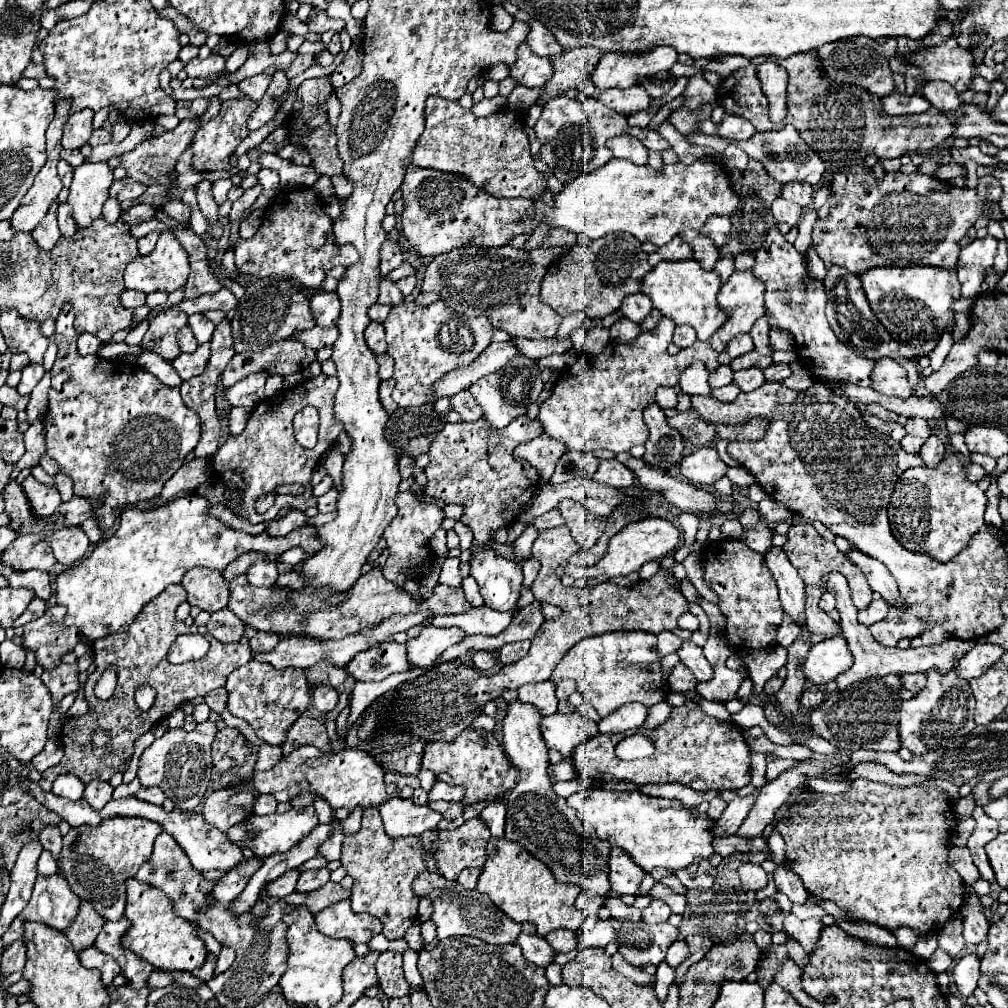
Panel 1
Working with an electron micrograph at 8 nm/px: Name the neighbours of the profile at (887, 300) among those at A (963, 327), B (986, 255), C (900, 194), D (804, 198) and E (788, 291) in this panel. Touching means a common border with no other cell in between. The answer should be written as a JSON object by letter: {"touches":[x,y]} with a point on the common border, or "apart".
{"A":{"touches":[954,321]},"B":{"touches":[958,281]},"C":{"touches":[907,267]},"D":"apart","E":"apart"}

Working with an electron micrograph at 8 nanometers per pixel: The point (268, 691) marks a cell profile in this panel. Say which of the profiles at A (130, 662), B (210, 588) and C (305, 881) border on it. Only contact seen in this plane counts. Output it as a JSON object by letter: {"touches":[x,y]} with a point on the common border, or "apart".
{"A":{"touches":[234,670]},"B":"apart","C":"apart"}

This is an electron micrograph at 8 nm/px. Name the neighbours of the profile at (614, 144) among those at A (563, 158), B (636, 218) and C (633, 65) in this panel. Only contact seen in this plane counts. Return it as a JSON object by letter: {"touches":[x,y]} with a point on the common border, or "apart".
{"A":{"touches":[607,142]},"B":{"touches":[629,160]},"C":"apart"}

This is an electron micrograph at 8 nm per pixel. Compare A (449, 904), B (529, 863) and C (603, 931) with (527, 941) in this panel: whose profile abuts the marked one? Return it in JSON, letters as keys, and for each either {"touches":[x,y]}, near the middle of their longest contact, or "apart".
{"A":{"touches":[518,934]},"B":{"touches":[534,927]},"C":"apart"}

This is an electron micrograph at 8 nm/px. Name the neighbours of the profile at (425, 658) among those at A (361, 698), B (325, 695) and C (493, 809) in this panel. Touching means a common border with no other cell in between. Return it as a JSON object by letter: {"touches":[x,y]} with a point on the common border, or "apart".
{"A":{"touches":[421,666]},"B":"apart","C":"apart"}

